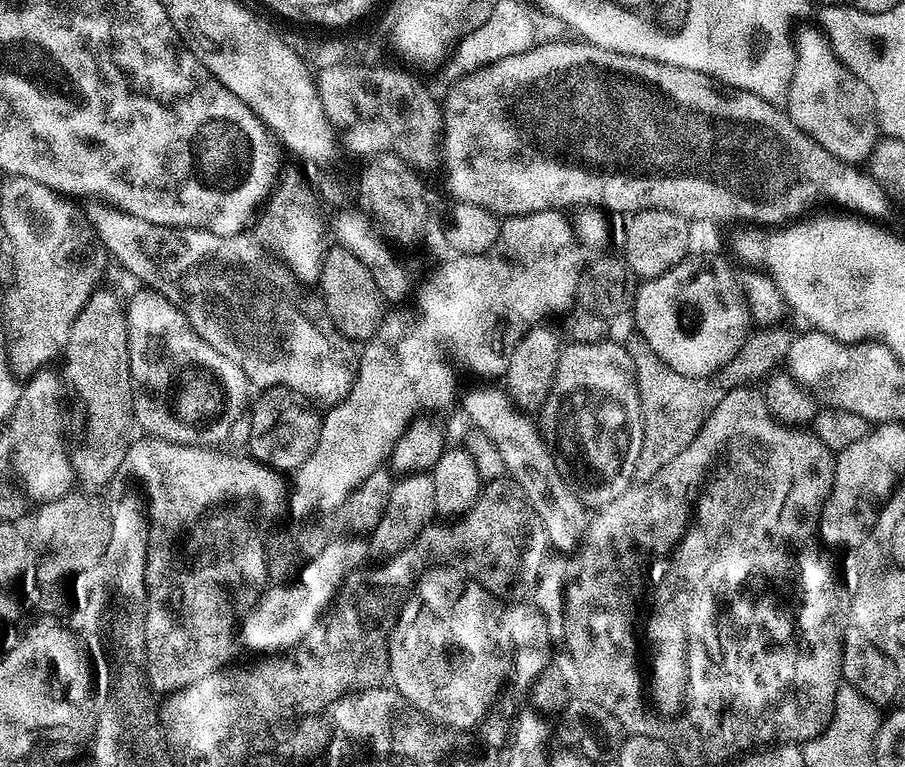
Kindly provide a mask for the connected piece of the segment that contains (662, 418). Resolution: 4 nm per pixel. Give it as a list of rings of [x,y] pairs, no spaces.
[[[639,339],[627,341],[626,347],[632,357],[632,370],[636,377],[636,392],[640,395],[640,417],[644,433],[642,434],[642,450],[638,454],[635,479],[647,482],[654,477],[673,458],[678,455],[702,430],[708,415],[730,394],[730,390],[755,385],[765,379],[765,372],[760,369],[760,352],[754,345],[745,340],[744,344],[711,376],[679,376],[665,368]]]

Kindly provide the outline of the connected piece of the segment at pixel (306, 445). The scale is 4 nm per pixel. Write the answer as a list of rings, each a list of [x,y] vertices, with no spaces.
[[[269,388],[259,395],[250,408],[250,442],[246,449],[247,455],[259,464],[265,464],[267,468],[275,468],[281,474],[291,473],[302,462],[306,462],[314,446],[318,446],[321,413],[303,396],[289,388]]]

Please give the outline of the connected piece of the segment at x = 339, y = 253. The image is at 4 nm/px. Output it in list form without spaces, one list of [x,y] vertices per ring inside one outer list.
[[[332,246],[325,251],[318,292],[328,317],[344,335],[345,340],[367,342],[380,329],[386,315],[385,301],[380,295],[378,286],[374,286],[374,278],[370,278],[370,270],[366,270],[366,266],[362,266],[362,262],[358,262],[358,258],[350,254],[350,250]]]

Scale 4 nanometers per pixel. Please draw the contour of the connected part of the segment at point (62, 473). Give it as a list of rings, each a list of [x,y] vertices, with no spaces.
[[[40,370],[29,384],[23,385],[20,398],[12,411],[6,427],[9,428],[8,436],[12,439],[12,468],[16,471],[16,480],[19,491],[29,501],[37,504],[48,504],[51,500],[57,500],[69,495],[73,491],[72,484],[77,483],[76,472],[72,468],[72,458],[69,445],[64,445],[64,408],[60,405],[60,384],[62,388],[62,376],[59,371]]]

